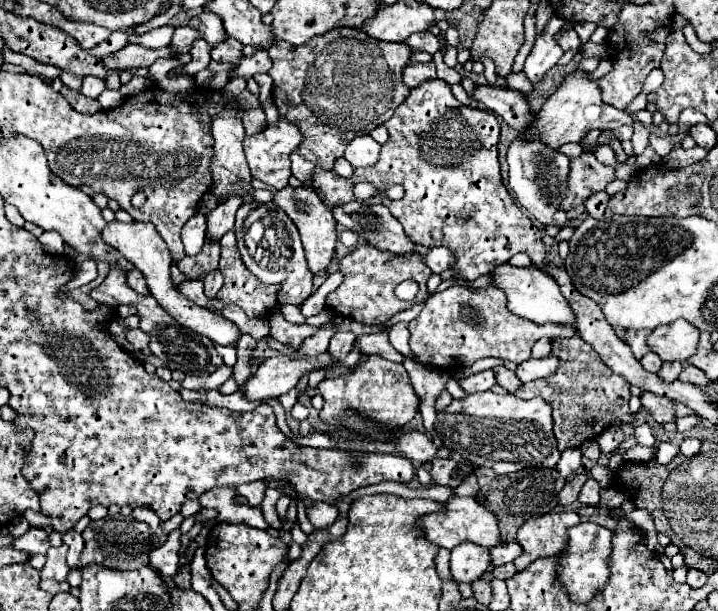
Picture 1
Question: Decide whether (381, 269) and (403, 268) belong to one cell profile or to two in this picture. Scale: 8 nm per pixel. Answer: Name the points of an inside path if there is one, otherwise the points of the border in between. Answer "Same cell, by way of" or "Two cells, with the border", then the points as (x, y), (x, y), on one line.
Same cell, by way of (392, 263)

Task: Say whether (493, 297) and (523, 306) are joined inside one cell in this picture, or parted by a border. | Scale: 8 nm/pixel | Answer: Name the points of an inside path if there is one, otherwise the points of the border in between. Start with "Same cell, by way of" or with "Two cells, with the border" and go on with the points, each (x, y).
Two cells, with the border (493, 284), (505, 292), (508, 310), (511, 310), (517, 317), (528, 319), (539, 325), (555, 324), (556, 326), (576, 328)

